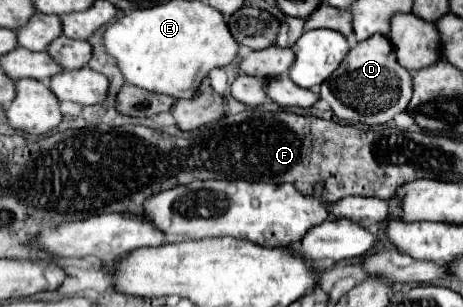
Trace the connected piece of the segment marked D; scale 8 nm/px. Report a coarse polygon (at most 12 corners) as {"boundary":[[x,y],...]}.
{"boundary":[[385,35],[357,43],[321,85],[339,119],[383,125],[411,75]]}

